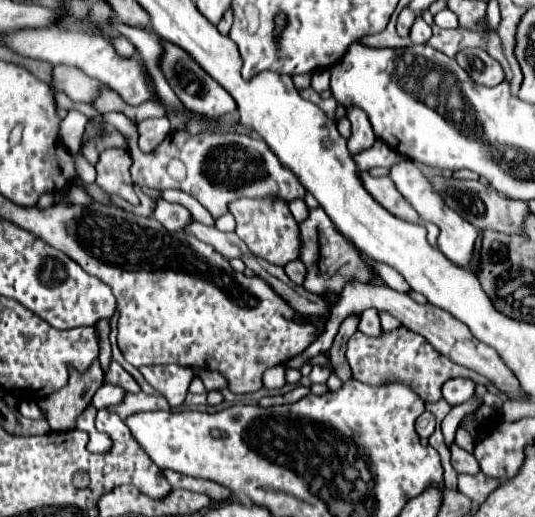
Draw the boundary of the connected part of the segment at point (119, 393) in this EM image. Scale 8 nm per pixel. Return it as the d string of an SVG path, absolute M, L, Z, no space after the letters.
M103 384L95 396L91 398L91 406L95 406L97 410L101 408L111 408L111 406L117 406L121 404L125 398L125 390L121 386L113 386L113 384Z

